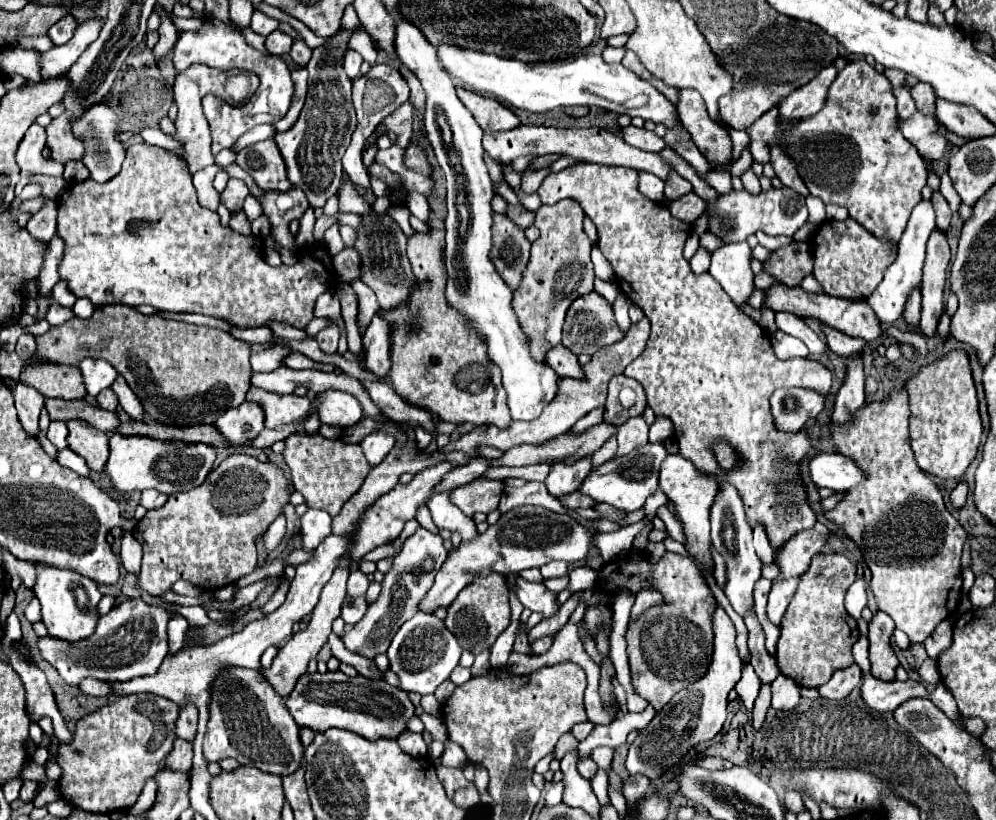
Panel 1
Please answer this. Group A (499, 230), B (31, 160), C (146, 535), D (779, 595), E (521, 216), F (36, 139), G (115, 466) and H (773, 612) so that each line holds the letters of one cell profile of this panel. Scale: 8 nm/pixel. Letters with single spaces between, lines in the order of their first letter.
A
B F
C
D H
E
G

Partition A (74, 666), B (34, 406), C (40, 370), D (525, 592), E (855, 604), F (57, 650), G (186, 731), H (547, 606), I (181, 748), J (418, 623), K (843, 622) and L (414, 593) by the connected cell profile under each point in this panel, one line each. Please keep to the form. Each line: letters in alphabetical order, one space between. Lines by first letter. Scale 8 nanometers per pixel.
A F
B
C
D H
E
G
I
J
K
L

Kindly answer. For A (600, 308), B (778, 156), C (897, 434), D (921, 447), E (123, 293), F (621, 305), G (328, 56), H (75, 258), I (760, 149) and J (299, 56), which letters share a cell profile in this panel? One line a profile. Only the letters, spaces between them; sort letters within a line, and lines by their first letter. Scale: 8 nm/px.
A
B
C
D
E H
F
G
I
J

